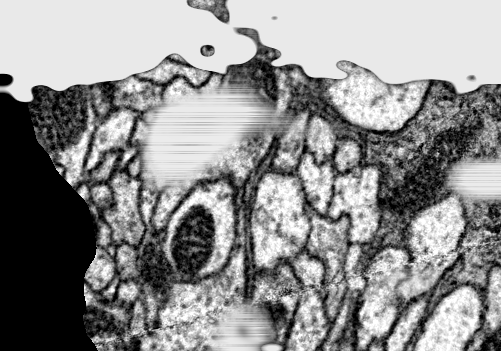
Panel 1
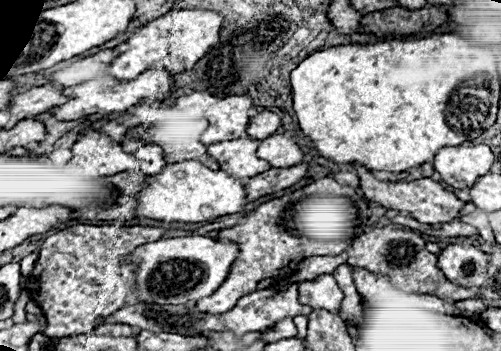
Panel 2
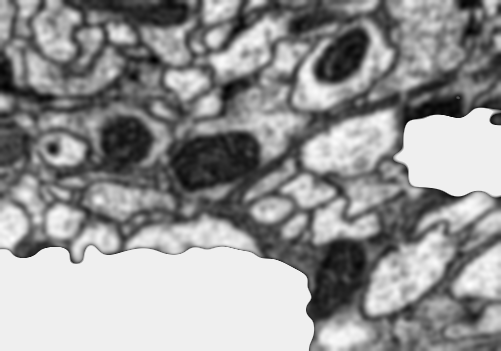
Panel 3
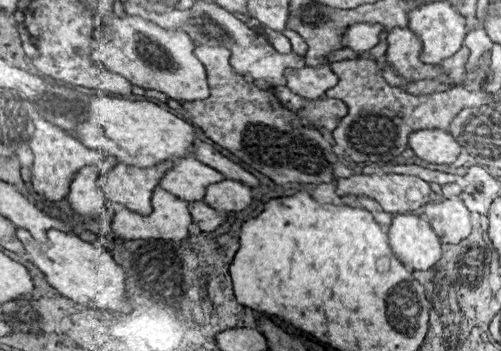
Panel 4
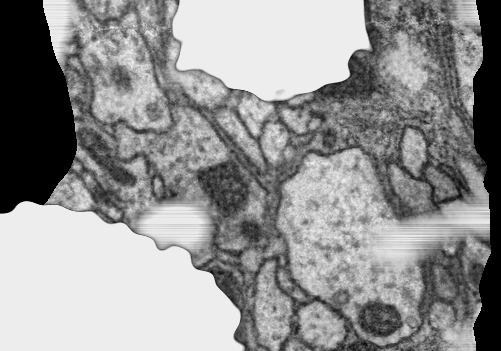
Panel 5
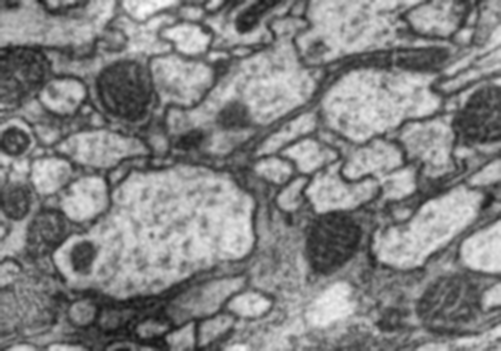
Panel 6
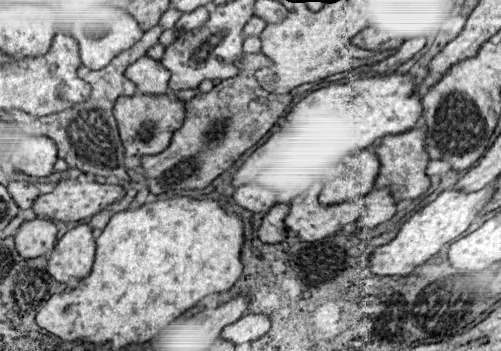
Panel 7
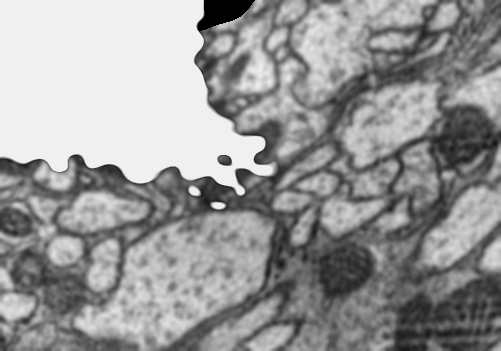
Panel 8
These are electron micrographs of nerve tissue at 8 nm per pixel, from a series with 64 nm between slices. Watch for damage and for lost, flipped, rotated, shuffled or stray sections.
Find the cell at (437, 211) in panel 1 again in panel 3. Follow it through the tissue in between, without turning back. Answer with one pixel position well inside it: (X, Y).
(407, 273)

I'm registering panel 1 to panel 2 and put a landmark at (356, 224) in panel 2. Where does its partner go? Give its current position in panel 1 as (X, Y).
(247, 69)

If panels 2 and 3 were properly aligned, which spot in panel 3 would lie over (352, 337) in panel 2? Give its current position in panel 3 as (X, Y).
(142, 49)

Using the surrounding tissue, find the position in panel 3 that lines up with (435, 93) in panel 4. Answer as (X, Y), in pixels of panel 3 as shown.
(58, 94)

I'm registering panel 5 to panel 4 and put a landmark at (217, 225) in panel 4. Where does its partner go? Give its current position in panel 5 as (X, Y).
(307, 135)

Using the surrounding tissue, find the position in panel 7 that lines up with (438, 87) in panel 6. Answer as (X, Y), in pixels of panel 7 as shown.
(400, 99)

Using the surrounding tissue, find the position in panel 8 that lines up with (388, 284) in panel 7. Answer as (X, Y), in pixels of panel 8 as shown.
(406, 300)

